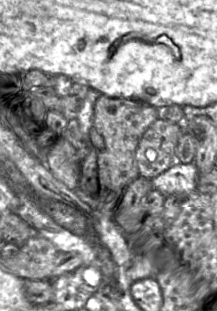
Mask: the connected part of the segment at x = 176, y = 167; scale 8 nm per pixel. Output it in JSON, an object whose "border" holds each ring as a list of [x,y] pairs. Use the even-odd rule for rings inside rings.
{"border":[[[177,162],[150,180],[153,189],[160,191],[165,197],[179,194],[185,199],[197,190],[198,174],[193,162],[189,164]]]}

